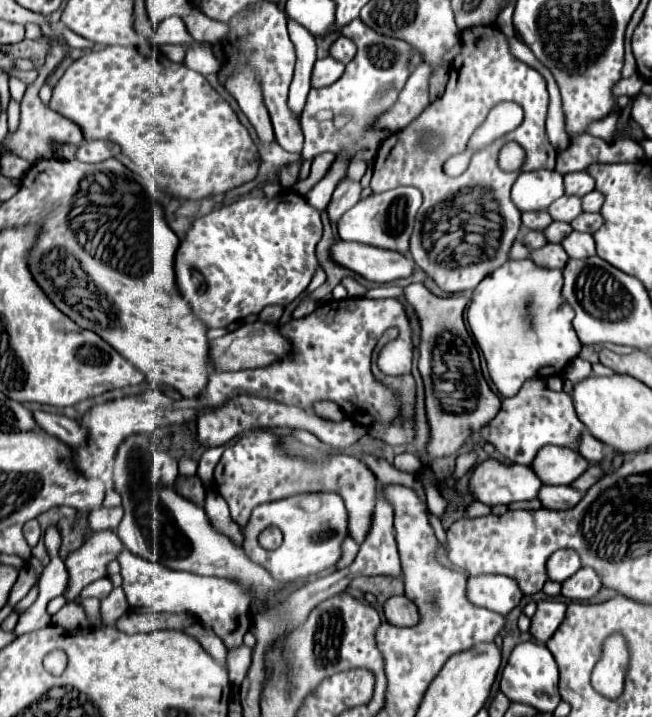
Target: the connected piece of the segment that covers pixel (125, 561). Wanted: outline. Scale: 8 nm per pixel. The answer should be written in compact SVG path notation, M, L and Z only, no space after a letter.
M123 550L119 554L119 564L123 576L123 590L133 610L191 612L205 626L209 626L225 642L227 648L235 648L243 644L243 634L251 628L251 614L249 614L251 598L247 598L247 590L243 590L243 586L235 586L231 578L197 576L189 572L169 570L161 564L147 562L145 558L131 554L129 550Z

